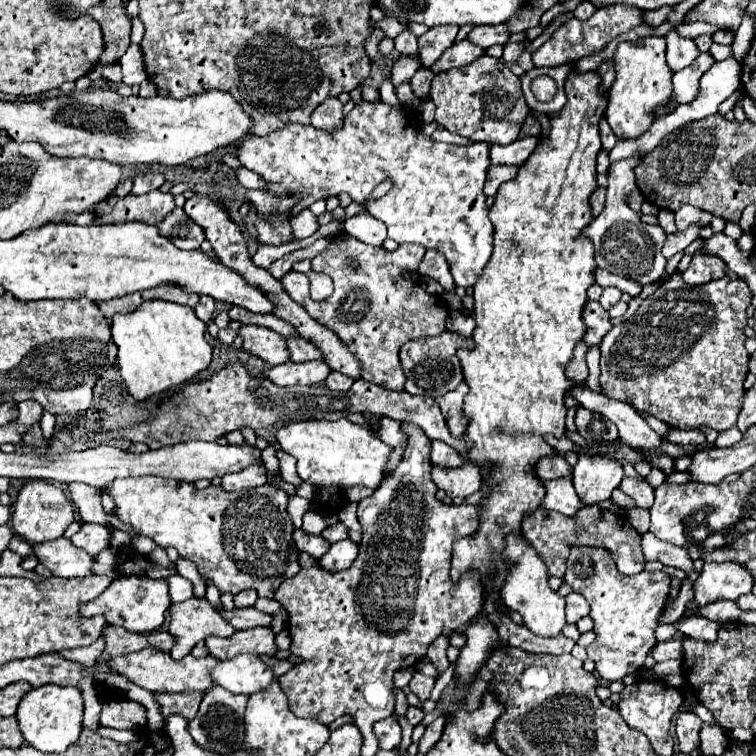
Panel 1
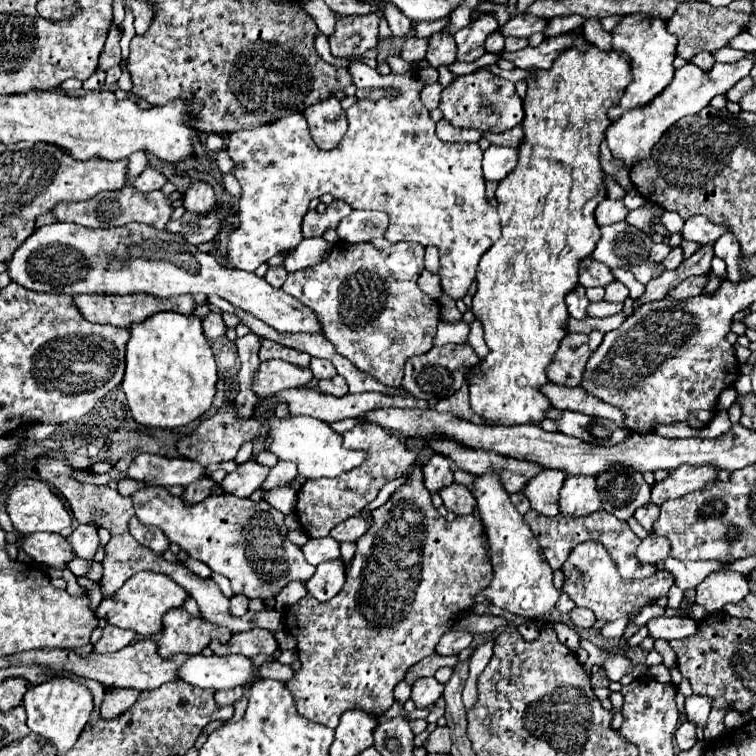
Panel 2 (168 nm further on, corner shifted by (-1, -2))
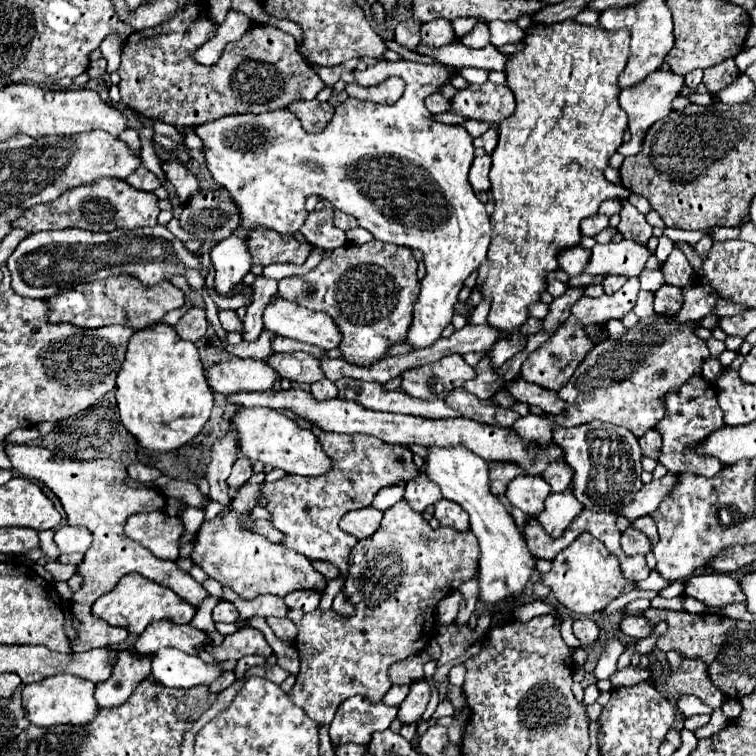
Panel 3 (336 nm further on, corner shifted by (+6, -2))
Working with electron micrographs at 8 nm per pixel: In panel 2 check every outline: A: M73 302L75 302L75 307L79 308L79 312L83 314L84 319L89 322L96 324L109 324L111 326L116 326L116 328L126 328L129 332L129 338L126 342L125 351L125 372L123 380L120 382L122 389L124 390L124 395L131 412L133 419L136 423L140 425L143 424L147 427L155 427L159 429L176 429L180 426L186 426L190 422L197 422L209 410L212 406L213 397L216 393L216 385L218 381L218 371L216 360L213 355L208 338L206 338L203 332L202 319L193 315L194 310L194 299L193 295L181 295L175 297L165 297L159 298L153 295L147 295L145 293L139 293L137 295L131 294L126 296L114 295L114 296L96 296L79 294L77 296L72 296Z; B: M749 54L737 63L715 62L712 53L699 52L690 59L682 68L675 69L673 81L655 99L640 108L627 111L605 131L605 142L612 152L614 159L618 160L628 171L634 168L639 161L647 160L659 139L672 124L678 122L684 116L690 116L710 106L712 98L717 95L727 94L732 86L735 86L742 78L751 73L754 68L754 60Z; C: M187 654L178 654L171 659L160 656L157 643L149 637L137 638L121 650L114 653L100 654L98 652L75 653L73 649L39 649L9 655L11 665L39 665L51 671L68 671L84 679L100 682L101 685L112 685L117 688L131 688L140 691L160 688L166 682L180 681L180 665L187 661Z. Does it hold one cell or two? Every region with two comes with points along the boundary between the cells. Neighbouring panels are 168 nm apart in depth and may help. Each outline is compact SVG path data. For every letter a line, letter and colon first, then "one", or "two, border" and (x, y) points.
A: two, border (192, 313), (180, 313), (172, 310), (158, 311), (141, 321), (132, 323), (129, 328)
B: two, border (690, 61), (704, 70), (709, 70), (716, 62)
C: one

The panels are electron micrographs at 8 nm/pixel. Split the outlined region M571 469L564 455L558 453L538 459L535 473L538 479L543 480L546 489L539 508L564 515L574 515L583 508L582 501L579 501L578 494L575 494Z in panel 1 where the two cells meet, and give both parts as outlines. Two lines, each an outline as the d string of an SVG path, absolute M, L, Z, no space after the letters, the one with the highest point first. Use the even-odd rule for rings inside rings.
M553 454L542 456L535 465L535 473L538 479L547 481L571 475L571 467L567 464L564 455Z
M571 475L543 481L543 485L546 489L546 495L543 495L539 508L564 515L574 515L580 508L583 508L578 494L575 494Z

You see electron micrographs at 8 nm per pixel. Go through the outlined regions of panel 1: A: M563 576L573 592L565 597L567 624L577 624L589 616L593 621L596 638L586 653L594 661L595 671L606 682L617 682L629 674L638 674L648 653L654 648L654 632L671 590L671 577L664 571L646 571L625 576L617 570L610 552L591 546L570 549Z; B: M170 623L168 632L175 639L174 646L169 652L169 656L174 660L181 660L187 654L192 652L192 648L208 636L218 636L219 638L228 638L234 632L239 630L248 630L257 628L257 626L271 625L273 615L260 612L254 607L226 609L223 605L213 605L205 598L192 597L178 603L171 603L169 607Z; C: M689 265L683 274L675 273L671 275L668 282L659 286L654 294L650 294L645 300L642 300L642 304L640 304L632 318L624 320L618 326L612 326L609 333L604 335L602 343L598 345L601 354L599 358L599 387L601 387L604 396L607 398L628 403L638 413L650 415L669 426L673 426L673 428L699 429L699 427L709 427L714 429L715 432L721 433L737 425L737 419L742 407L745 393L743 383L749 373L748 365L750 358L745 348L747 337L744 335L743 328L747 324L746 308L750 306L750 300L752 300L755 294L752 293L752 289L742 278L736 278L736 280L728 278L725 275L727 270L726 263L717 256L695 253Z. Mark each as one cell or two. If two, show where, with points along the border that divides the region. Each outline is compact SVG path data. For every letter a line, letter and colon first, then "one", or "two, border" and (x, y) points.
A: two, border (573, 592), (577, 591), (586, 600), (589, 614)
B: two, border (213, 605), (214, 609), (237, 630)
C: two, border (681, 274), (681, 279), (687, 285), (699, 285), (725, 275)

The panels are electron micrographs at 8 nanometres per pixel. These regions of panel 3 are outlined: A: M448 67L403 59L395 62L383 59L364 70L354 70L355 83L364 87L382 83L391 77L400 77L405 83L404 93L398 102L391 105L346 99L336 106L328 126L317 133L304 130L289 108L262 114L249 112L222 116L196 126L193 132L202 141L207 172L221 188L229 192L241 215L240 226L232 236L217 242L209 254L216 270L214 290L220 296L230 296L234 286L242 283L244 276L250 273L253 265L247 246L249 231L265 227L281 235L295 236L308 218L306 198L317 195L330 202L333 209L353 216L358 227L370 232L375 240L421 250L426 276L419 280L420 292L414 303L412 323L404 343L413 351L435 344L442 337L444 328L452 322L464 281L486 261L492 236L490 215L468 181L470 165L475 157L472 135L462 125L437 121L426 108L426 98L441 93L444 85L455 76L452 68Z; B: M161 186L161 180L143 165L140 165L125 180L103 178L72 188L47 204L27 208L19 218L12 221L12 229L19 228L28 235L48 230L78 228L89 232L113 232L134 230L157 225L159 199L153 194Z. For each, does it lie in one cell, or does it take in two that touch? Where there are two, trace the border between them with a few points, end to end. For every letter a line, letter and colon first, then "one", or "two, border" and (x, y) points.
A: one
B: two, border (124, 181), (136, 189), (152, 193)

